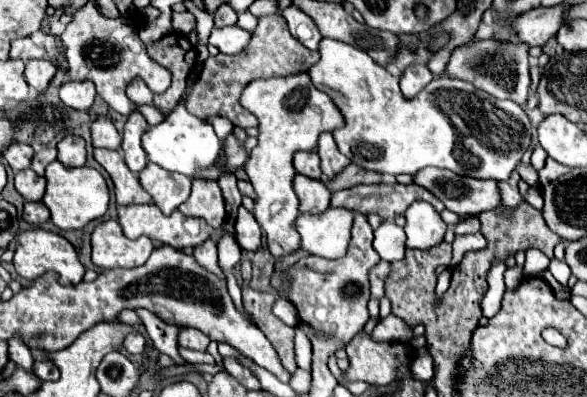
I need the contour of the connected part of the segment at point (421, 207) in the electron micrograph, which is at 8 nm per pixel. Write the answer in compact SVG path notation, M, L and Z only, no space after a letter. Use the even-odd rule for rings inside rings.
M418 201L408 207L406 215L406 247L430 249L444 239L446 223L430 203Z

